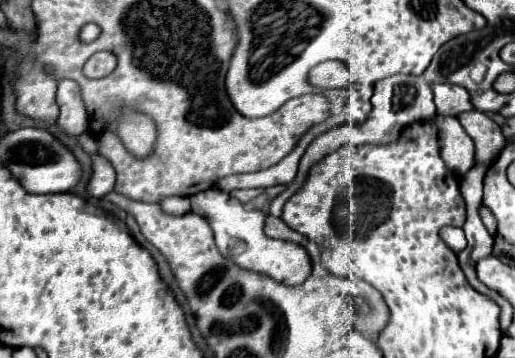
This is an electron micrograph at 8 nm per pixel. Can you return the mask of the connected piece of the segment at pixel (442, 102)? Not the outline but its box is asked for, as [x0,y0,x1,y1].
[432,83,474,117]

